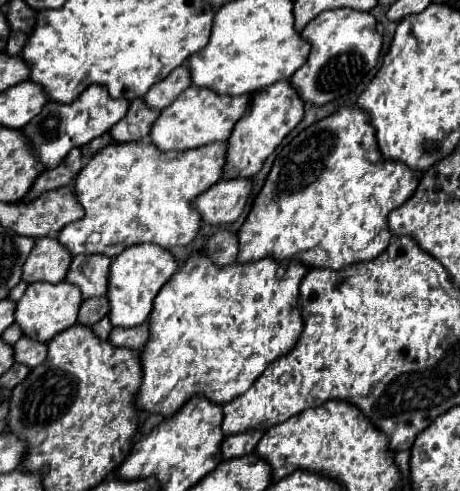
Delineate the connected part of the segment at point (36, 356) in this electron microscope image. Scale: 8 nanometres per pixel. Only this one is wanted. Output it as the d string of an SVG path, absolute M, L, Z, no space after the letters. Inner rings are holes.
M23 336L15 346L15 362L21 362L25 366L39 366L47 358L47 344L39 342L35 338Z

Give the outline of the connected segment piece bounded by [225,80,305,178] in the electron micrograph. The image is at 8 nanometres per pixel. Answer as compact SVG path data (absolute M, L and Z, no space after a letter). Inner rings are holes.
M275 82L275 86L269 86L263 92L257 92L253 96L253 102L247 110L247 114L237 122L229 142L227 142L227 164L225 164L225 178L231 178L229 170L233 164L233 176L251 178L255 176L267 156L281 144L281 140L301 122L305 114L305 102L299 98L297 90L291 86L291 82Z

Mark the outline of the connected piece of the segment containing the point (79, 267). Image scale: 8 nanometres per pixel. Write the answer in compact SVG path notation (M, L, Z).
M79 254L71 262L67 282L81 288L85 298L107 294L111 258L105 254Z

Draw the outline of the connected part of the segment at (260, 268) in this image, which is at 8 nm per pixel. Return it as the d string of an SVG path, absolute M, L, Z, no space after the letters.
M205 252L193 254L155 298L149 318L151 338L141 356L143 382L135 400L141 412L173 416L195 394L205 394L211 402L225 404L249 390L271 362L293 350L303 332L299 284L307 272L309 268L303 262L277 262L271 256L247 264L217 266Z

